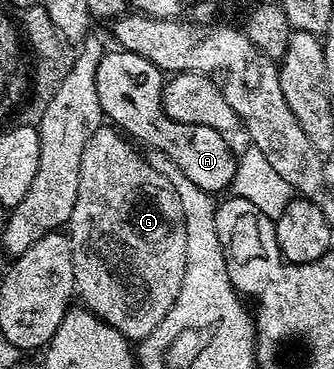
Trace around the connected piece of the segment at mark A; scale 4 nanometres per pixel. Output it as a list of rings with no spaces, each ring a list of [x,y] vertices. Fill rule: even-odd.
[[[105,51],[96,71],[98,102],[105,117],[133,141],[149,144],[149,149],[166,154],[166,158],[170,158],[170,162],[174,162],[174,166],[178,166],[178,170],[182,170],[182,174],[186,174],[186,178],[203,192],[217,194],[223,188],[231,189],[238,156],[228,145],[229,137],[210,126],[180,124],[171,120],[163,110],[159,95],[154,94],[148,100],[148,84],[163,85],[165,73],[154,66],[154,62],[138,54],[115,51]]]

